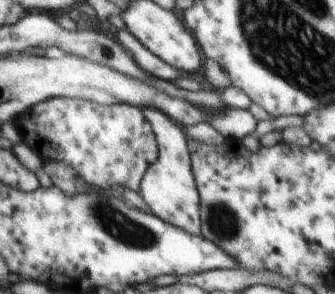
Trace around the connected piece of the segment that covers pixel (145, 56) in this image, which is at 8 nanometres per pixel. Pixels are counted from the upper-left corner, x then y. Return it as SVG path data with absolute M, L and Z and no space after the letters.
M120 27L115 35L119 43L122 43L124 49L136 60L136 63L141 67L141 70L147 71L156 78L162 78L174 82L178 80L181 75L186 77L185 73L180 73L153 53L150 53L144 45L142 45L128 30Z

